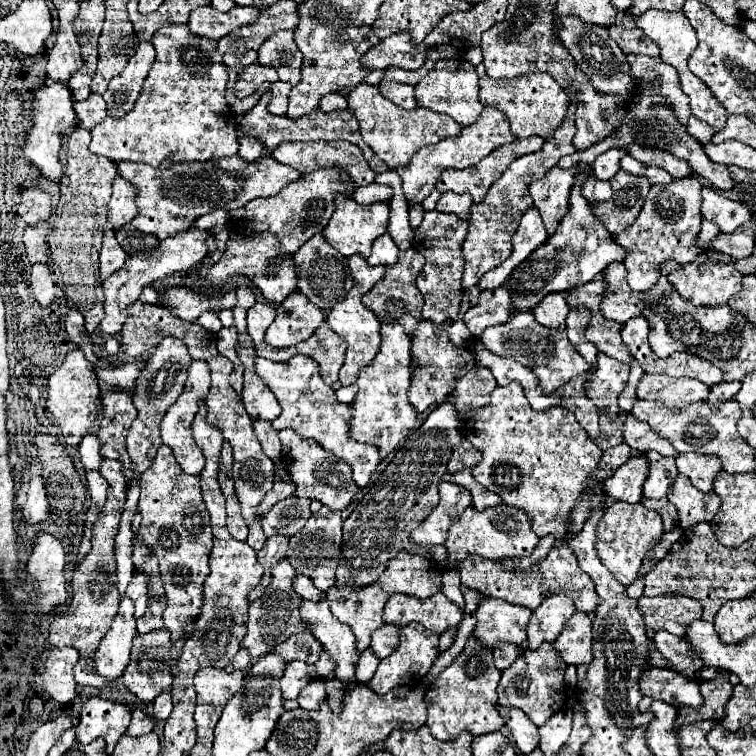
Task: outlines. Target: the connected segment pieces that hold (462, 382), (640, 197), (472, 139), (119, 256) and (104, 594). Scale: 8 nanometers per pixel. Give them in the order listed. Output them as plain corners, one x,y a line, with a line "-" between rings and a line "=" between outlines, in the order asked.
473,367
465,377
457,381
453,389
453,403
457,403
457,411
461,411
461,421
473,417
473,411
489,403
489,393
497,387
493,373
487,367
=
619,169
609,183
613,189
613,199
593,207
593,215
605,225
605,229
617,235
635,223
651,189
651,181
=
485,107
479,121
469,127
463,127
463,133
457,139
445,139
441,143
423,147
421,151
417,151
413,155
413,159
405,167
397,167
397,173
403,179
403,191
405,191
407,201
417,199
417,203
421,203
435,189
435,183
445,169
449,169
449,167
465,169
465,167
477,165
485,155
489,155
491,151
495,151
497,147
501,147
505,143
513,143
515,139
517,137
509,129
507,115
495,107
=
105,231
103,235
103,247
101,247
99,261
100,261
100,281
105,281
109,275
113,275
117,269
123,267
127,255
121,249
121,245
117,243
113,231
=
103,459
99,471
109,481
109,491
107,491
105,509
101,511
101,515
97,517
97,521
93,525
93,539
91,539
93,549
85,557
85,561
81,565
77,565
77,569
73,573
71,603
65,605
65,609
55,615
55,621
53,621
51,629
49,629
52,649
53,647
59,647
59,649
75,647
77,653
81,653
83,657
91,657
97,651
99,641
109,631
111,621
117,615
119,601
121,601
121,595
117,591
117,575
115,575
115,571
117,571
117,563
115,563
115,535
117,535
119,519
121,519
121,513
123,513
123,507
125,507
127,483
125,483
125,477
121,475
121,461
119,459

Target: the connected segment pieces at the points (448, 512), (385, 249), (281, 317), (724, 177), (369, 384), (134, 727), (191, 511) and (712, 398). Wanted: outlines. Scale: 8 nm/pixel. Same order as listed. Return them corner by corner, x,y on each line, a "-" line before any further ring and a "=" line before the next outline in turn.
441,481
439,495
439,505
431,511
429,519
425,519
425,523
421,523
421,527
417,527
417,531
411,535
413,543
417,545
443,545
449,527
463,515
467,507
473,505
471,493
455,483
=
385,233
381,239
373,243
373,253
367,259
369,265
393,265
399,257
399,249
391,241
391,237
=
295,291
279,305
275,321
265,331
265,343
271,347
293,347
309,339
323,319
323,311
=
651,85
651,87
647,87
641,95
635,97
633,107
631,107
631,111
627,113
625,123
623,123
621,131
617,133
617,137
609,137
609,139
605,139
605,141
601,141
601,143
595,143
595,145
591,145
587,151
575,151
573,155
561,159
559,167
573,167
575,163
589,163
589,165
591,165
601,153
605,153
605,151
611,149
611,147
625,147
625,145
629,145
629,143
641,143
641,145
645,145
645,147
661,147
661,149
673,153
675,157
685,159
685,161
689,163
689,167
691,167
693,173
697,173
699,177
707,179
707,181
709,181
711,185
715,185
717,189
721,189
721,191
733,189
735,183
733,183
733,179
731,179
727,167
721,167
721,165
713,163
713,161
705,155
703,145
701,145
697,139
693,139
693,137
683,129
681,123
677,123
677,117
673,115
673,111
671,111
669,107
651,107
651,99
653,99
653,91
655,91
655,89
657,89
657,85
=
383,323
381,327
383,345
381,351
375,355
375,359
361,369
357,379
357,395
351,403
353,415
349,419
349,435
351,439
357,439
359,443
375,445
379,449
381,461
395,451
411,433
411,429
417,423
417,413
413,411
413,405
407,401
407,389
411,385
411,339
397,323
=
133,709
133,719
131,719
131,725
129,725
129,735
137,737
137,735
147,735
153,731
153,721
141,711
141,709
=
161,445
157,449
153,465
139,479
139,487
139,511
143,515
139,539
149,545
159,559
167,597
163,621
171,631
173,641
179,641
185,633
183,629
187,619
197,615
203,603
203,583
209,573
209,553
213,547
209,513
201,497
199,477
183,473
173,457
173,451
167,445
=
733,381
733,383
717,383
711,387
709,391
709,397
705,399
709,405
721,405
723,401
729,401
731,397
735,397
735,393
741,389
741,383
739,381

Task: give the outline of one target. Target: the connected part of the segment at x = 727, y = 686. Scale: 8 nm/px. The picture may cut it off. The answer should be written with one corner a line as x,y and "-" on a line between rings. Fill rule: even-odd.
719,669
719,673
709,679
701,681
701,697
703,705
699,709
691,707
679,707
677,721
675,721
675,731
681,727
681,723
695,723
701,719
711,719
711,721
721,721
725,717
725,705
729,701
729,695
733,693
733,685
729,683
729,671

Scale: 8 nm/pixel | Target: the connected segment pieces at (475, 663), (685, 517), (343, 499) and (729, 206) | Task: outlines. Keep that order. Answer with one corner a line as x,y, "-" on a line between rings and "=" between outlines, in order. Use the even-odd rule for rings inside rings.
469,635
463,653
449,665
449,673
437,675
427,691
427,727
435,739
455,739
461,731
471,731
473,735
485,735
499,731
503,719
497,713
497,683
501,671
493,663
491,649
481,645
475,635
=
683,475
673,481
667,497
677,507
681,529
689,529
701,521
711,521
721,505
721,499
715,491
703,493
=
291,429
280,431
279,438
282,443
283,463
297,487
295,493
299,497
317,499
323,505
327,505
331,511
343,511
345,507
349,507
349,503
353,501
359,487
353,483
351,467
347,463
343,463
339,457
323,451
323,447
317,441
303,439
=
705,185
701,187
701,215
717,223
723,233
733,233
737,227
751,219
749,209
743,203
725,199
715,189

